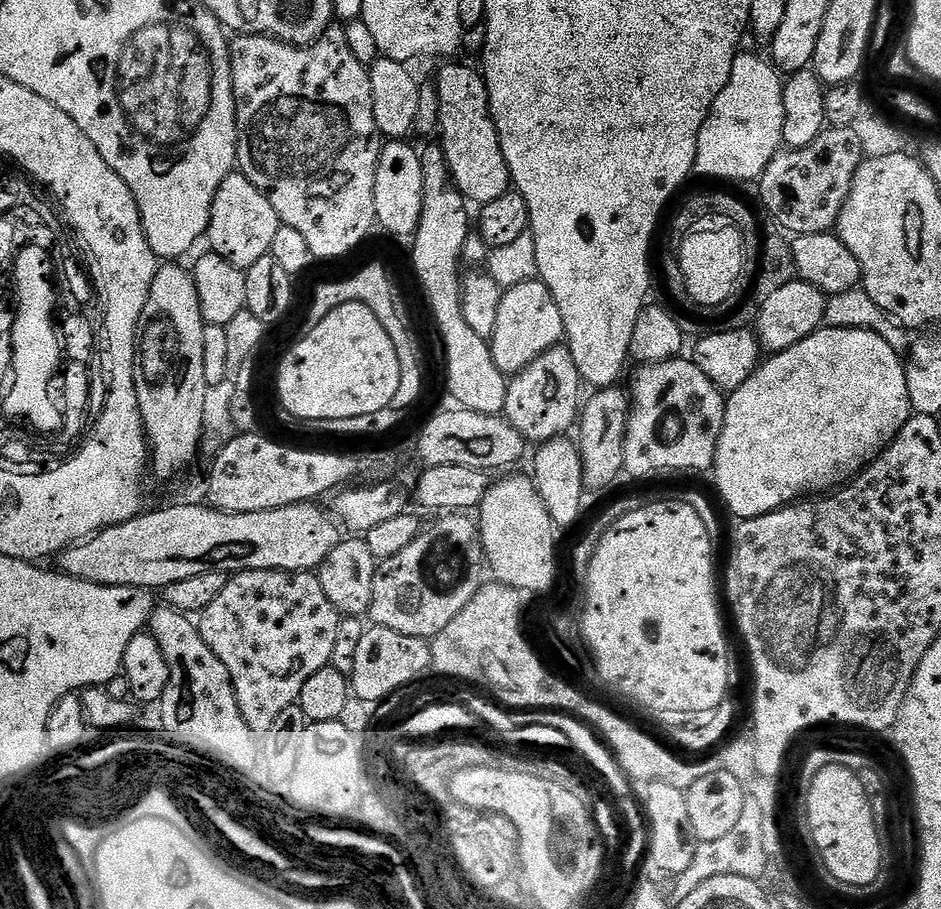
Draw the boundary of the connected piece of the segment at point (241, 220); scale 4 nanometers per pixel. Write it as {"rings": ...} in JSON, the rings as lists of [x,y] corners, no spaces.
{"rings":[[[233,170],[225,178],[222,186],[218,186],[218,194],[210,210],[210,222],[206,233],[206,244],[211,251],[216,252],[226,262],[236,268],[246,270],[258,262],[258,258],[269,255],[272,251],[274,234],[278,234],[281,222],[274,206],[270,206],[258,186],[250,182],[243,172]]]}

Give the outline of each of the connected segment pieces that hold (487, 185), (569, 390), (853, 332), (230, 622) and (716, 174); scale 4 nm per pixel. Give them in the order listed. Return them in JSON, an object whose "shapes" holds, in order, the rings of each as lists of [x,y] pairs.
{"shapes":[[[[456,62],[445,63],[448,65],[434,76],[440,107],[439,143],[443,147],[444,162],[448,166],[448,175],[456,191],[465,201],[483,206],[509,192],[512,175],[502,154],[500,135],[492,121],[488,87],[483,75],[477,69],[475,72],[464,64],[452,63]]],[[[567,346],[551,348],[508,380],[502,415],[529,445],[545,444],[550,439],[573,431],[582,408],[580,388],[582,381],[570,349]]],[[[821,326],[814,334],[802,338],[798,346],[790,346],[790,350],[769,355],[757,367],[756,372],[738,390],[734,390],[727,397],[724,405],[724,425],[716,451],[716,488],[724,499],[724,504],[740,520],[749,520],[762,514],[770,514],[774,510],[797,503],[809,494],[820,494],[825,490],[836,490],[847,485],[849,481],[860,475],[869,464],[874,463],[881,456],[888,445],[896,439],[896,435],[906,426],[906,422],[914,415],[910,394],[906,386],[906,367],[902,356],[895,353],[878,333],[868,329],[836,329]]],[[[250,570],[229,575],[222,594],[218,594],[218,598],[214,598],[214,602],[210,602],[210,606],[206,606],[206,610],[198,616],[198,627],[206,646],[210,646],[214,654],[218,654],[218,662],[222,662],[222,666],[226,666],[230,674],[230,682],[238,698],[238,710],[242,710],[242,718],[246,718],[246,726],[250,726],[250,730],[257,734],[267,734],[274,726],[274,722],[278,722],[278,718],[289,711],[287,708],[291,704],[293,707],[299,701],[302,686],[306,686],[306,682],[310,682],[310,678],[314,678],[318,670],[329,667],[333,663],[332,655],[335,654],[336,643],[340,640],[340,623],[342,623],[340,612],[334,606],[334,602],[326,598],[319,575],[312,572],[283,572],[282,570]]],[[[737,55],[726,86],[722,94],[718,94],[698,134],[698,154],[694,169],[697,177],[700,175],[709,176],[712,180],[759,181],[766,166],[770,166],[784,144],[784,80],[781,73],[765,57],[764,61],[760,56],[744,55]]]]}

